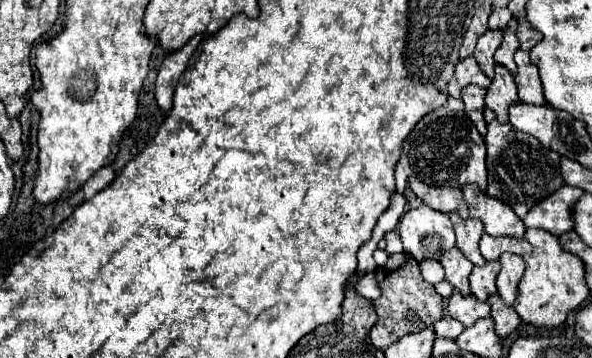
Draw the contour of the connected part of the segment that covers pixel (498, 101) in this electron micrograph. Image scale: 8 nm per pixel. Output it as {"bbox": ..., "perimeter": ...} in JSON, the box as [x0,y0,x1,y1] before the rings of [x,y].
{"bbox":[485,64,517,122],"perimeter":[[[497,64],[495,66],[495,78],[491,82],[491,86],[487,88],[487,96],[485,96],[485,104],[487,108],[491,108],[497,116],[499,122],[507,122],[507,108],[509,104],[517,102],[517,86],[513,84],[513,74]]]}

